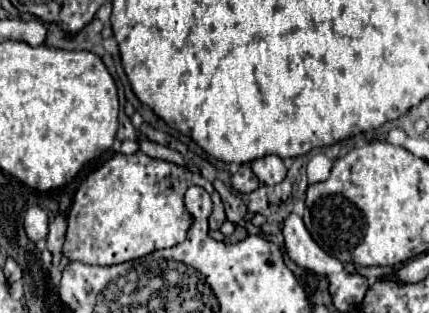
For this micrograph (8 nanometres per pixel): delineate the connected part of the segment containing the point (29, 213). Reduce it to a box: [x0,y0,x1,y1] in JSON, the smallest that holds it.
[24,205,48,242]

